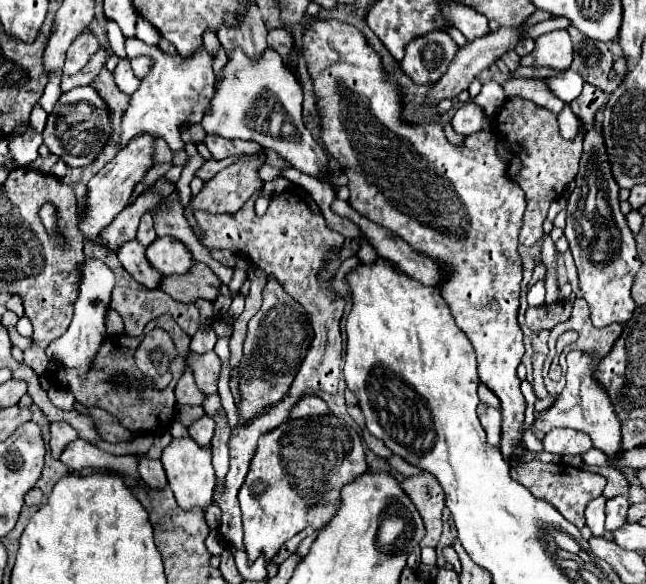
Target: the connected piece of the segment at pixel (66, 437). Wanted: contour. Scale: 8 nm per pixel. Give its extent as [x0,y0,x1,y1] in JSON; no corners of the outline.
[49,423,77,459]

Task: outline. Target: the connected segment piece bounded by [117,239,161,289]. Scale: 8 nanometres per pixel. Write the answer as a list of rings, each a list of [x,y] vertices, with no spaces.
[[[135,239],[121,243],[121,247],[117,251],[117,257],[119,257],[121,265],[141,285],[145,285],[149,289],[155,289],[157,287],[157,281],[161,281],[161,275],[155,269],[151,269],[151,265],[145,259],[145,247],[139,245]]]

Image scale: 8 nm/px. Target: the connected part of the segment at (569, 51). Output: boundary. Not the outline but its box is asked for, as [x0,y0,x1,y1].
[521,29,573,69]

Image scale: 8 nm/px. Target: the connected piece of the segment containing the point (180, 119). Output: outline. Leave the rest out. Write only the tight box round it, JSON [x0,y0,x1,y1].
[121,37,213,151]

